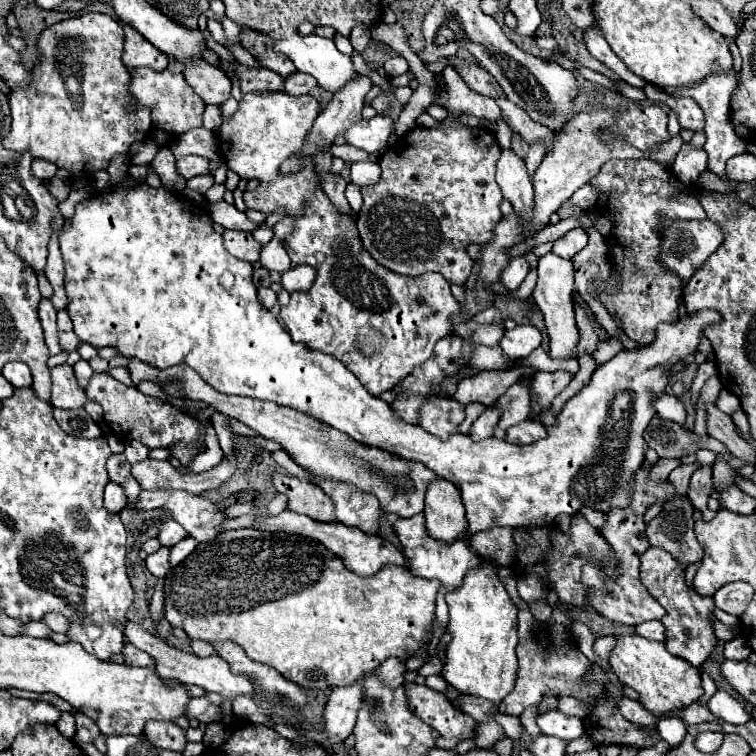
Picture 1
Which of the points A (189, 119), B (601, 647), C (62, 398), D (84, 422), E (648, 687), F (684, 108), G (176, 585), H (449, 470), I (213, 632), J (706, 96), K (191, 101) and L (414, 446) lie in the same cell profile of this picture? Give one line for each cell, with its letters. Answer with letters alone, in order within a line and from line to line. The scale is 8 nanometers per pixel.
A K
B
C
D
E
F
G I
H L
J

